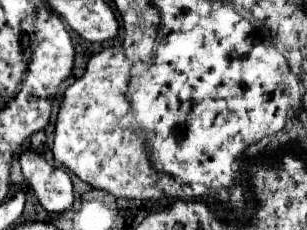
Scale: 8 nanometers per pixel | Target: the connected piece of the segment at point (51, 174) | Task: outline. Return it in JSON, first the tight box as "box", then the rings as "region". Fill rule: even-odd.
{"box":[20,150,72,214],"region":[[[34,150],[20,156],[20,166],[24,178],[46,212],[62,214],[64,210],[72,208],[72,182],[66,170],[48,164]]]}

